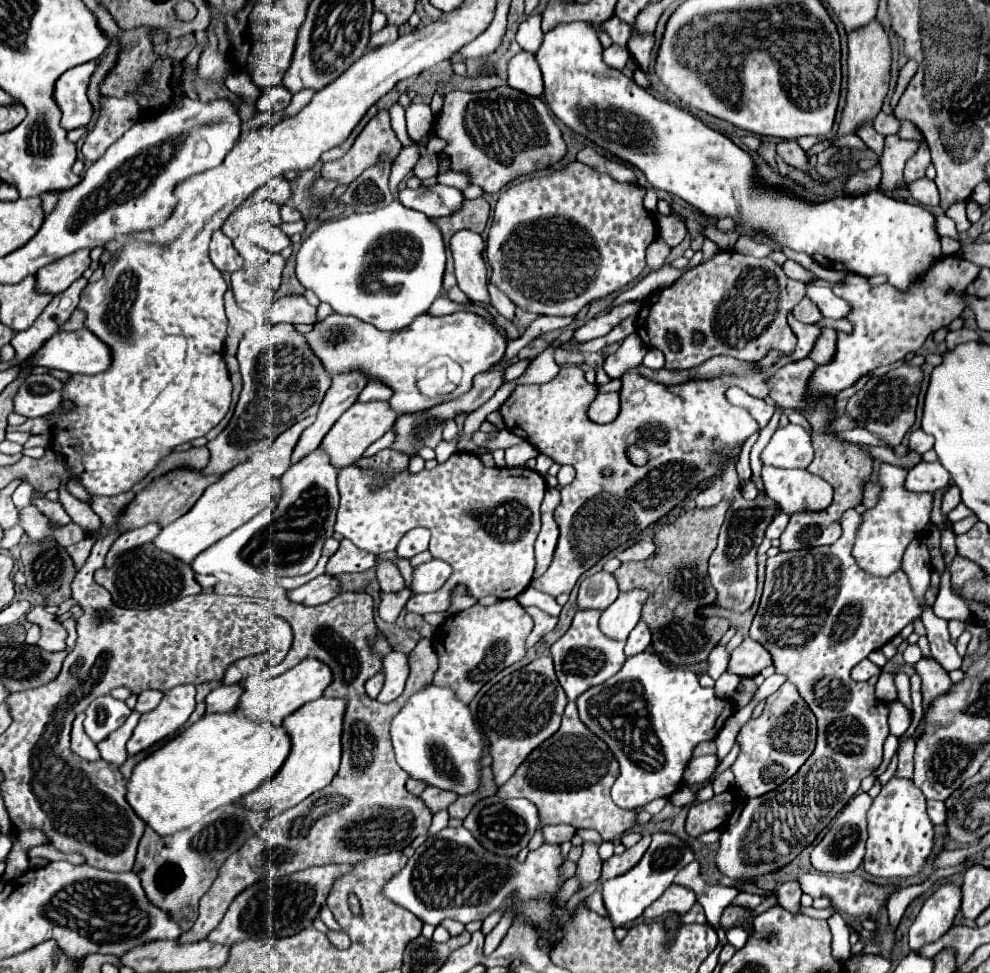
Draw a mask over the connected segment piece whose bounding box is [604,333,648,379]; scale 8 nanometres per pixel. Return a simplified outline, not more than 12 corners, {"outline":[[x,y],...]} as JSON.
{"outline":[[636,333],[604,361],[610,379],[642,365],[646,345]]}

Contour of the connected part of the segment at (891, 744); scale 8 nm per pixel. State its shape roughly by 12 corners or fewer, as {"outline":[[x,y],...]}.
{"outline":[[890,734],[884,743],[883,761],[873,773],[879,777],[888,767],[899,745]]}

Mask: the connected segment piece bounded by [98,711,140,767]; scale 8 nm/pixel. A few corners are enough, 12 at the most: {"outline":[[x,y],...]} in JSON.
{"outline":[[136,711],[120,729],[98,745],[104,761],[120,767],[128,759],[130,739],[140,715]]}

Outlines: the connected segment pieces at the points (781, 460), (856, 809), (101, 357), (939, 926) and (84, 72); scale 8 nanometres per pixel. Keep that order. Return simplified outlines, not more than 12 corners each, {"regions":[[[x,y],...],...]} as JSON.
{"regions":[[[804,427],[776,429],[762,451],[774,467],[808,467],[814,447]],[[868,793],[830,821],[810,851],[818,873],[854,873],[864,859]],[[86,329],[58,331],[26,365],[94,375],[110,353]],[[942,883],[910,927],[910,949],[940,939],[954,925],[962,889]],[[98,59],[66,71],[54,97],[62,127],[86,127],[94,109],[86,89]]]}

